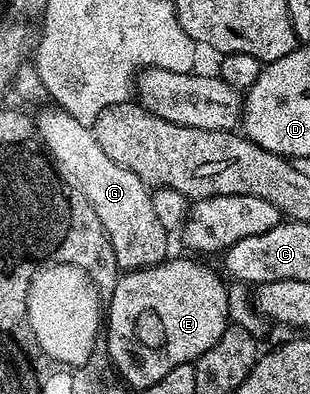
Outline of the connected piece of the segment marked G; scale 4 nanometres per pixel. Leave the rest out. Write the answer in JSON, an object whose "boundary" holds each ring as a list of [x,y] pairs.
{"boundary":[[[51,107],[35,118],[36,130],[44,148],[51,155],[56,168],[94,208],[99,222],[107,231],[114,247],[117,268],[122,271],[143,269],[160,264],[167,258],[169,232],[159,223],[154,213],[151,192],[144,181],[133,172],[119,167],[98,146],[91,128],[78,123],[64,109]]]}

